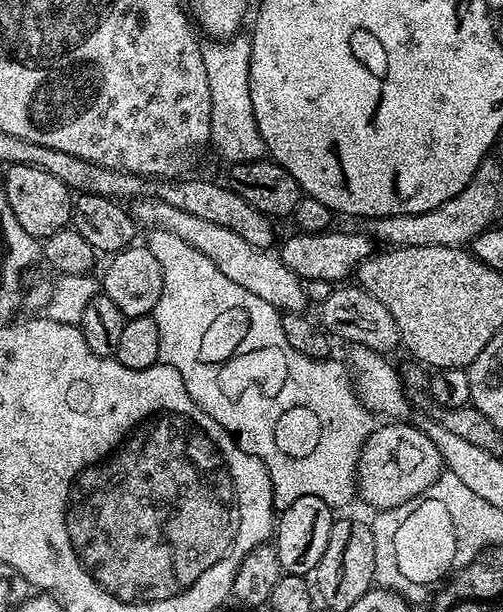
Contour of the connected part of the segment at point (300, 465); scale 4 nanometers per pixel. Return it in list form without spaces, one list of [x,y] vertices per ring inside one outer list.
[[[150,230],[147,246],[151,253],[155,253],[155,261],[159,261],[159,269],[163,269],[163,293],[157,302],[157,308],[153,310],[153,320],[159,325],[159,360],[164,366],[171,369],[179,369],[179,377],[183,377],[183,385],[187,385],[187,393],[207,413],[207,417],[221,426],[233,440],[247,453],[259,457],[263,465],[267,465],[267,473],[271,477],[271,489],[273,490],[273,510],[280,513],[286,511],[292,503],[299,501],[299,497],[319,497],[327,506],[340,509],[348,505],[357,495],[357,462],[361,456],[363,445],[367,437],[373,432],[375,426],[375,416],[372,411],[367,410],[361,403],[353,386],[352,374],[344,362],[341,363],[334,357],[314,359],[310,356],[299,353],[287,342],[287,337],[283,337],[283,325],[281,324],[282,312],[277,308],[267,305],[267,301],[262,301],[260,297],[255,297],[255,293],[247,293],[235,281],[227,281],[211,261],[203,253],[183,241],[182,238],[163,230]]]

